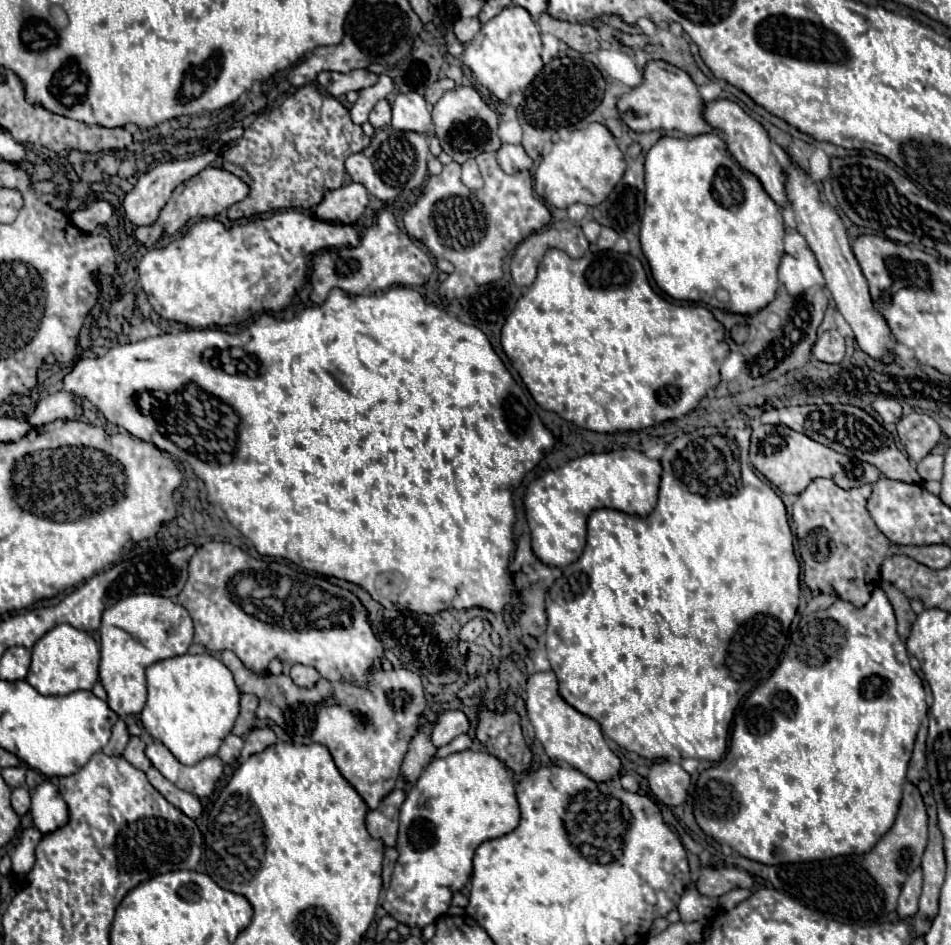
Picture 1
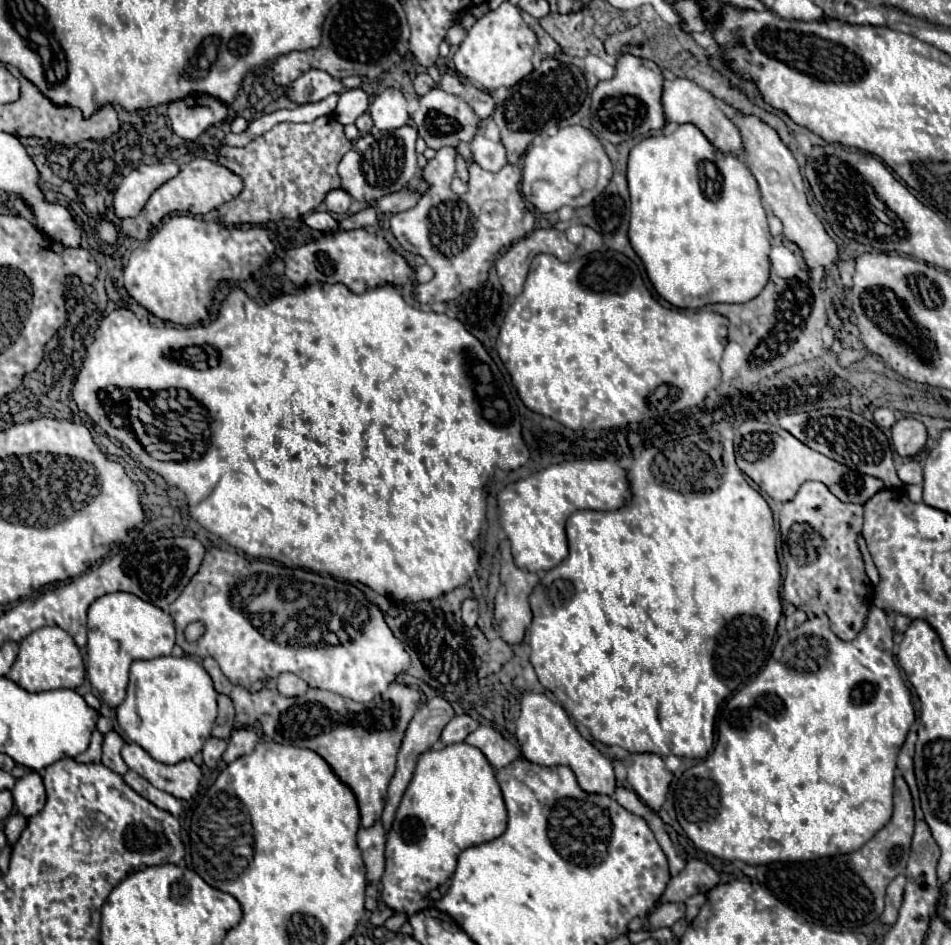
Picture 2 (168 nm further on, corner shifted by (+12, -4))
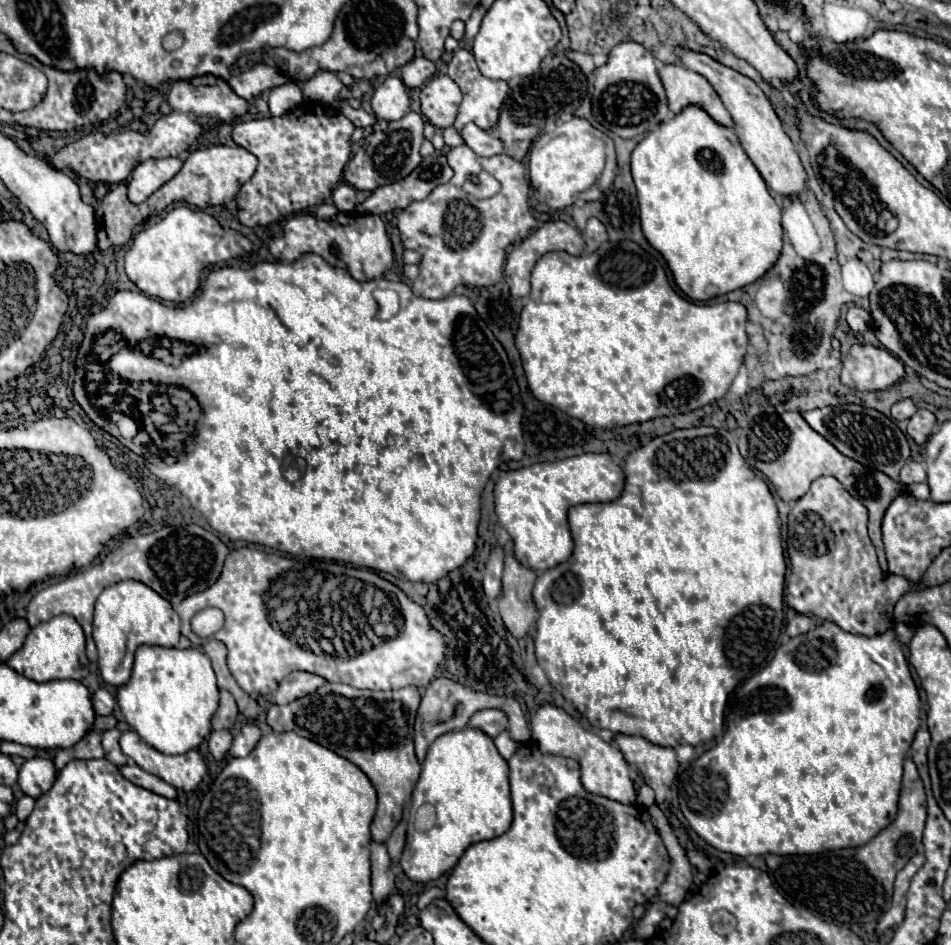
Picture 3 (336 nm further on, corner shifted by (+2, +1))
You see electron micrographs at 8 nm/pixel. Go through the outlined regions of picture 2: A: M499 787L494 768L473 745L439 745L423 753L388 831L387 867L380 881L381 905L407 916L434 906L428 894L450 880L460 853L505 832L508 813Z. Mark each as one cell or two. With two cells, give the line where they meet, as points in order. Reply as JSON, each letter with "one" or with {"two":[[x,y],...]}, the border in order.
{"A":"one"}

